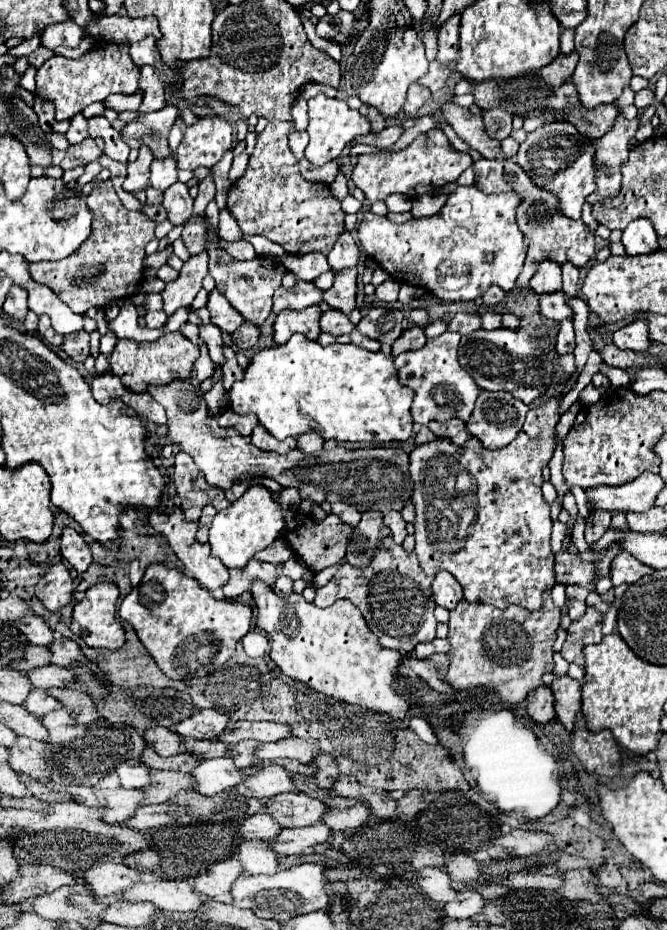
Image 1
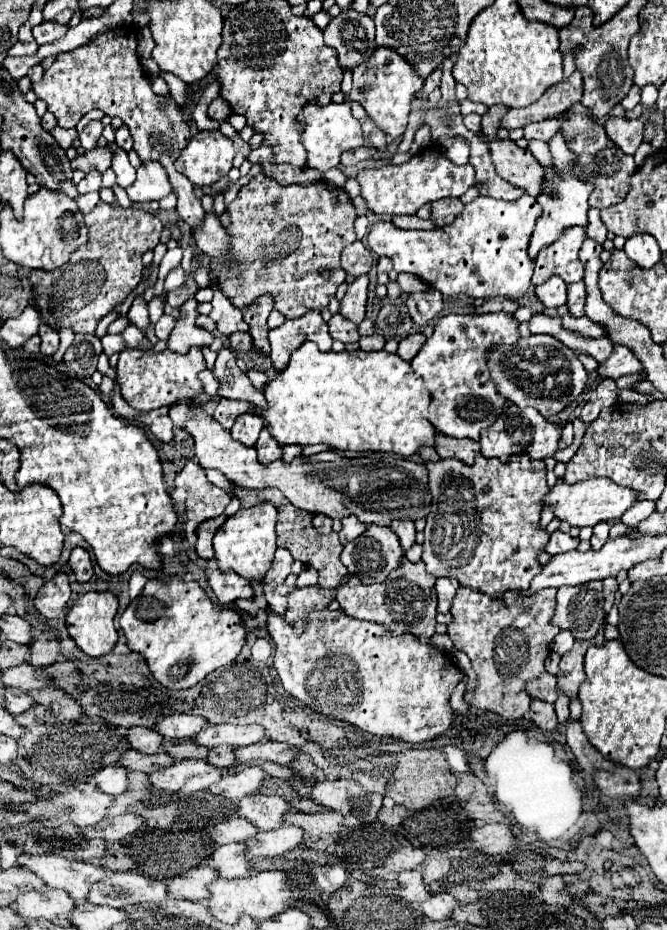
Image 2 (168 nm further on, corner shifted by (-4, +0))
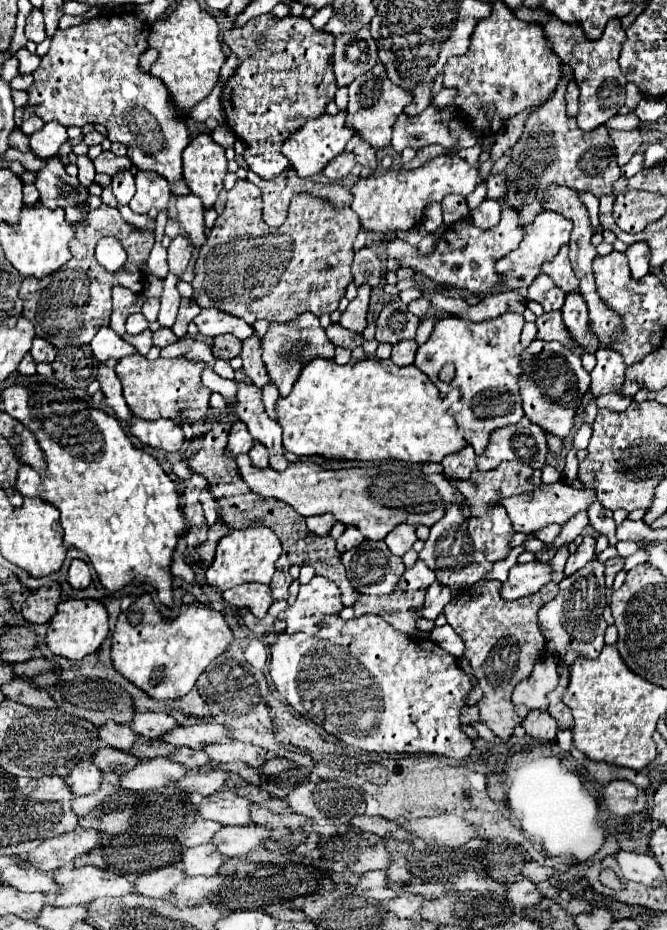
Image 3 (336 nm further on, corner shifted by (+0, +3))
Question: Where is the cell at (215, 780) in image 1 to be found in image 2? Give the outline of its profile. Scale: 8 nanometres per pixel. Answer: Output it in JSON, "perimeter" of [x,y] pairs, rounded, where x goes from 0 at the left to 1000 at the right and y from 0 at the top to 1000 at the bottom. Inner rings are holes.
{"perimeter":[[[274,816],[226,831],[223,844],[256,853],[292,853],[307,851],[325,838],[331,838],[331,829],[310,818]]]}

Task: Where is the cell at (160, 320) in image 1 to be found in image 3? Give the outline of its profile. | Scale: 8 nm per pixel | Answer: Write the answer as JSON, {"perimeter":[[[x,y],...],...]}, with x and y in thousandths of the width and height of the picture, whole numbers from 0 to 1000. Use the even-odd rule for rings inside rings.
{"perimeter":[[[238,353],[235,357],[229,357],[229,370],[238,372],[238,374],[244,374],[250,370],[259,370],[262,366],[265,366],[265,361],[253,353]]]}

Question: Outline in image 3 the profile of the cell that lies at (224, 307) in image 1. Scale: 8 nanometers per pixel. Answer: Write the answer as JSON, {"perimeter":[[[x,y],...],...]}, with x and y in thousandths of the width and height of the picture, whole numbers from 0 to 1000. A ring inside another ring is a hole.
{"perimeter":[[[325,331],[301,333],[301,338],[292,340],[292,348],[304,361],[319,361],[319,363],[328,359],[352,359],[358,366],[367,366],[379,359],[379,353],[370,346],[343,340],[340,335],[331,335]]]}

